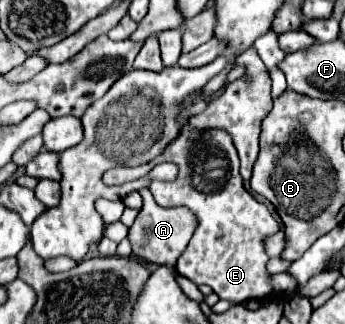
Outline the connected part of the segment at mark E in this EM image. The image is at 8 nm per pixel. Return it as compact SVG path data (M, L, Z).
M186 122L180 134L166 146L166 150L154 158L150 164L126 168L118 166L104 174L104 182L124 184L136 178L146 176L156 164L174 162L178 166L178 176L172 182L150 182L150 192L156 204L164 208L188 206L200 218L200 224L186 248L186 252L178 258L176 270L190 278L194 284L208 284L222 300L244 302L250 298L266 298L272 294L272 286L268 284L266 262L268 256L264 252L262 240L280 230L280 224L272 218L268 208L258 202L242 182L238 172L240 160L238 152L232 144L232 138L226 130L198 130L190 128Z

